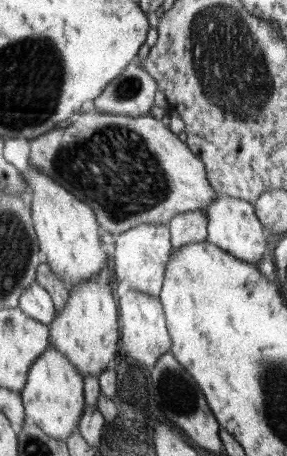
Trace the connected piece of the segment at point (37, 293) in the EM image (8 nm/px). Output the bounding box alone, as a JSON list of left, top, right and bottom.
[18,281,55,325]

